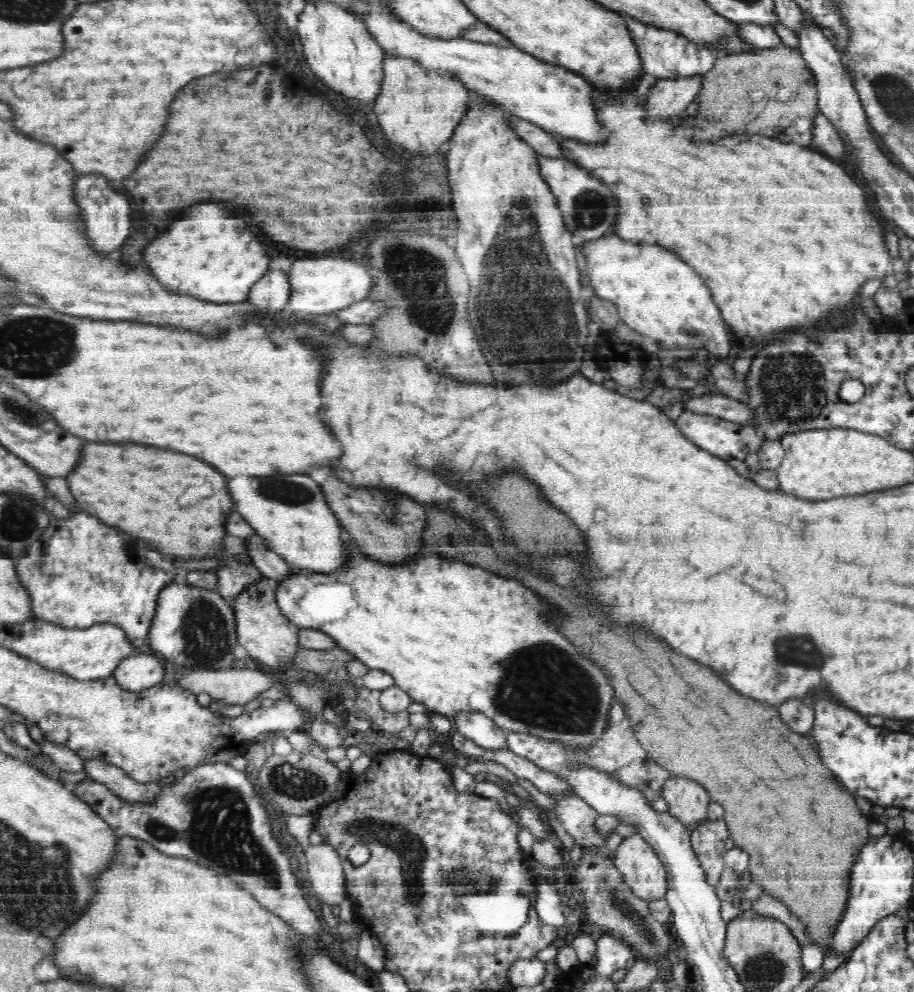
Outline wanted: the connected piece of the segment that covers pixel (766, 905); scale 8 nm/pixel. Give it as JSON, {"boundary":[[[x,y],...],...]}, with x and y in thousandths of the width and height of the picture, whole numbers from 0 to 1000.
{"boundary":[[[836,899],[828,907],[823,908],[823,912],[823,916],[829,922],[847,924],[860,931],[876,953],[888,952],[888,948],[884,948],[884,946],[880,944],[880,940],[876,940],[875,929],[863,919],[862,915],[858,915],[858,911],[856,911],[853,907],[849,907],[845,902],[840,902]]]}

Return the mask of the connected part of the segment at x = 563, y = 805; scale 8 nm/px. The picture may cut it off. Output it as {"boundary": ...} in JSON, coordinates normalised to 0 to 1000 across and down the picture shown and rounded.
{"boundary":[[[626,799],[606,801],[605,804],[606,823],[615,831],[615,835],[628,845],[630,851],[639,856],[660,852],[666,841],[653,839],[649,835],[655,822],[646,810]]]}

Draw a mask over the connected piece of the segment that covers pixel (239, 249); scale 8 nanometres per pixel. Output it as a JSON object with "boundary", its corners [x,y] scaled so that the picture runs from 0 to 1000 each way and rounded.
{"boundary":[[[236,204],[214,206],[204,220],[184,232],[158,252],[155,260],[171,272],[171,280],[188,292],[201,292],[201,296],[214,296],[228,304],[263,304],[293,272],[293,258],[287,256],[289,244],[271,232],[265,220],[254,218]]]}

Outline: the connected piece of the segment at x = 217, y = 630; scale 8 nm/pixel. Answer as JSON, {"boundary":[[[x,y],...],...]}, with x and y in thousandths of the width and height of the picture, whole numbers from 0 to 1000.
{"boundary":[[[190,584],[171,603],[171,617],[162,639],[163,653],[200,676],[253,674],[256,654],[261,648],[257,633],[256,615],[239,595],[210,588],[196,590]]]}

